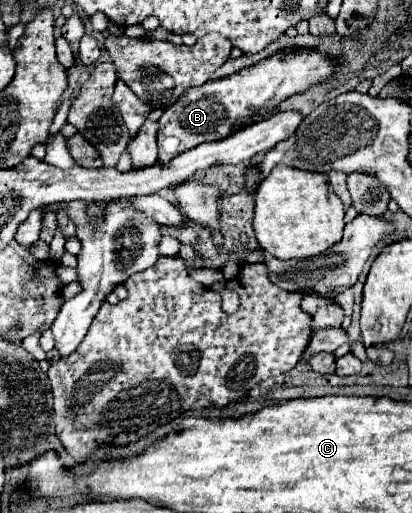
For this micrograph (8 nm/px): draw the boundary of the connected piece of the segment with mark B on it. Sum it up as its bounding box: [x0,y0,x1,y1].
[157,47,337,163]

